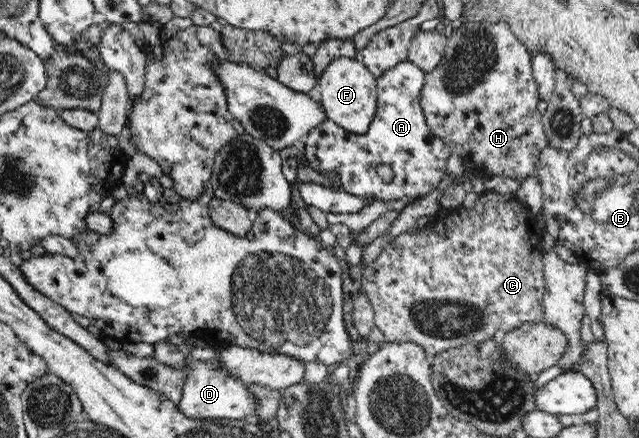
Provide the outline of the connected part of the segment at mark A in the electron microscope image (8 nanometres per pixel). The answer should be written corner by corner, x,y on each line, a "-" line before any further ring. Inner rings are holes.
410,60
398,63
396,67
380,75
376,81
377,109
370,127
364,135
350,133
342,129
337,123
328,119
319,126
310,130
304,151
306,166
318,171
323,176
336,174
340,178
340,189
350,193
356,198
364,200
376,200
384,203
396,201
403,197
420,199
427,197
447,175
447,162
452,153
447,144
436,139
432,135
424,112
422,111
419,99
424,87
426,72
422,71
-
386,163
394,170
394,178
390,184
386,184
376,175
376,167

